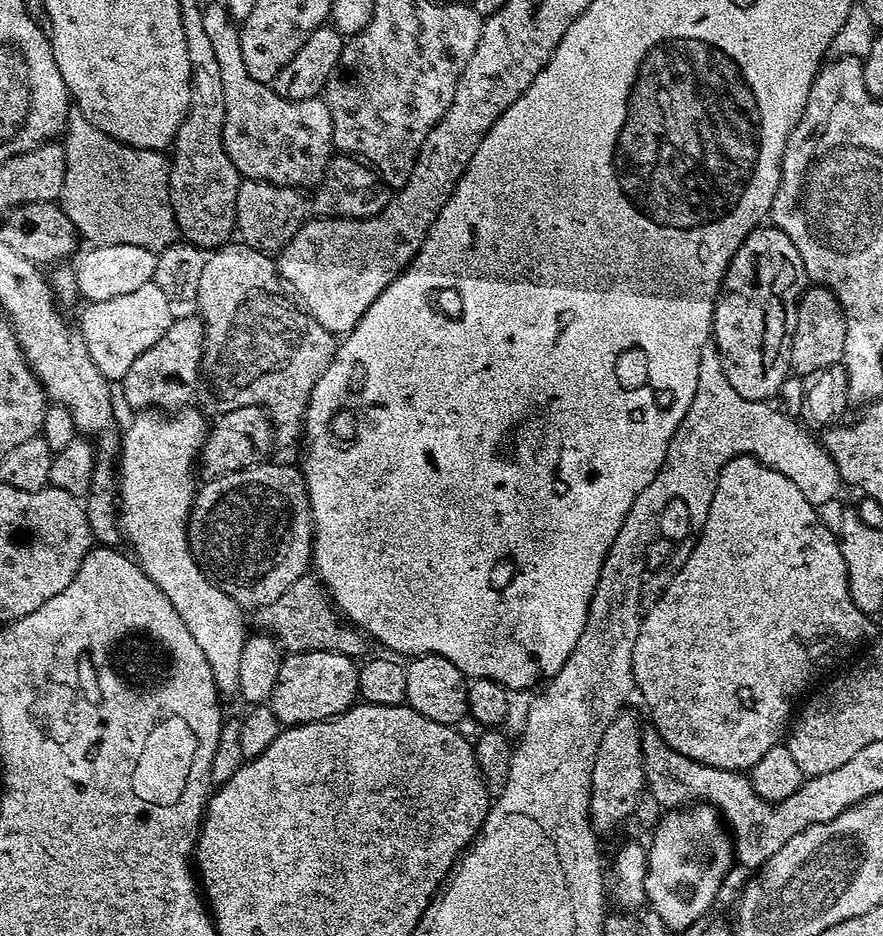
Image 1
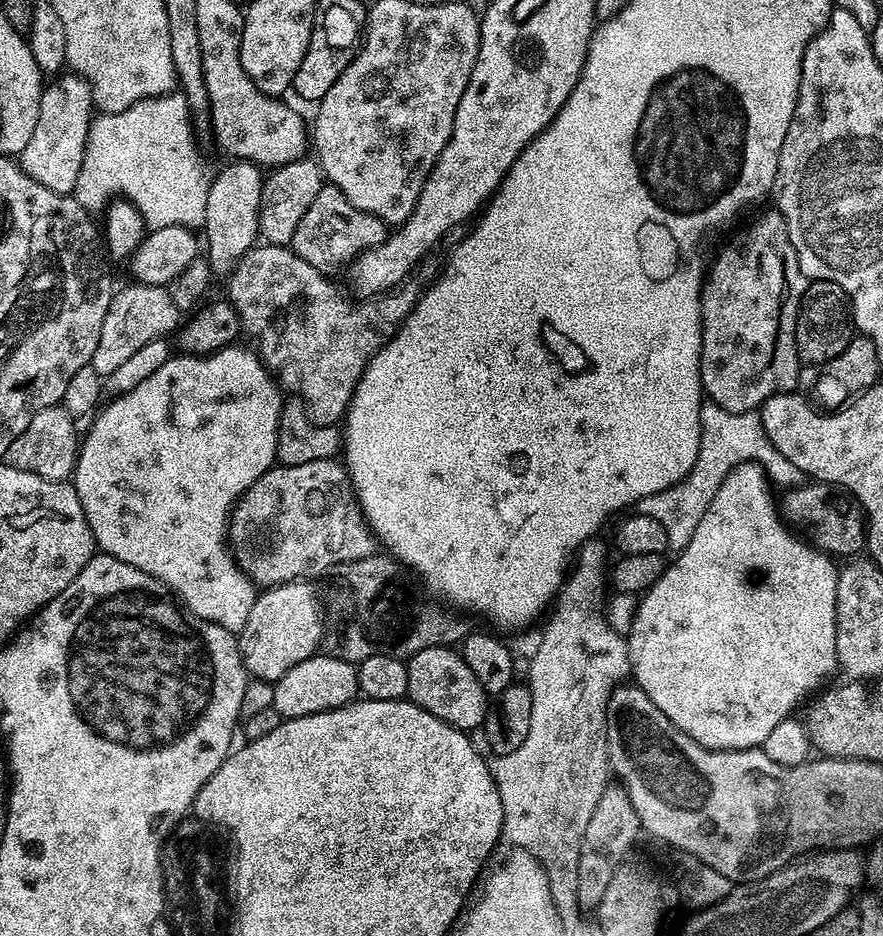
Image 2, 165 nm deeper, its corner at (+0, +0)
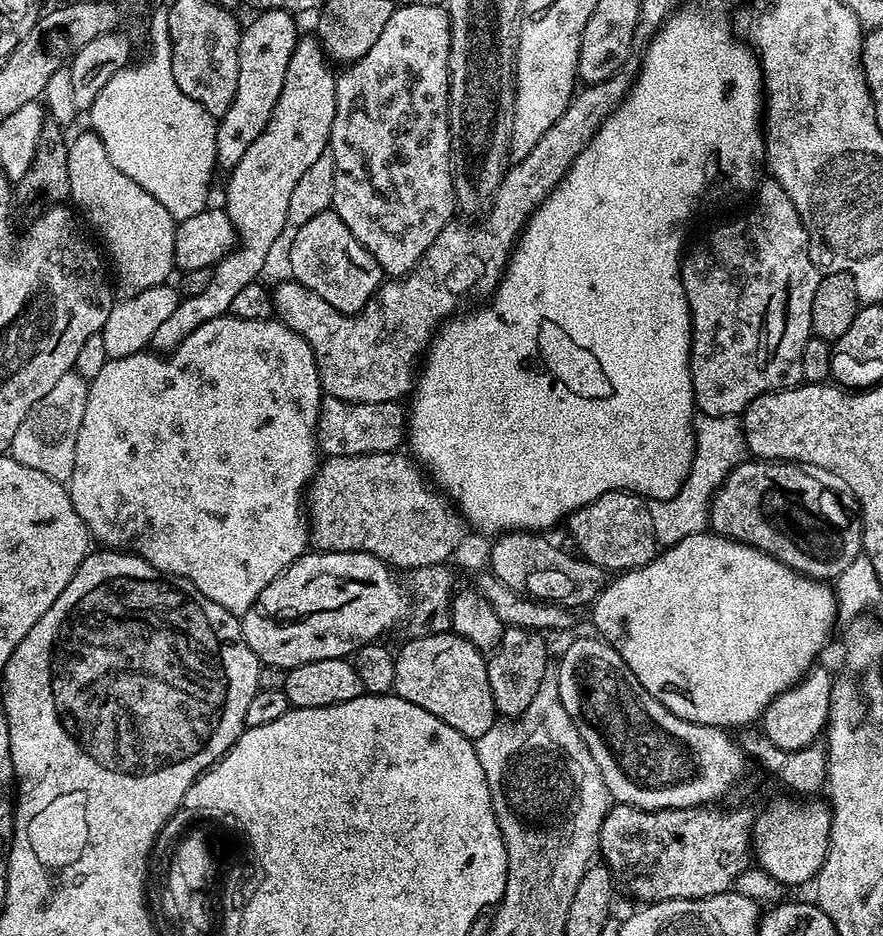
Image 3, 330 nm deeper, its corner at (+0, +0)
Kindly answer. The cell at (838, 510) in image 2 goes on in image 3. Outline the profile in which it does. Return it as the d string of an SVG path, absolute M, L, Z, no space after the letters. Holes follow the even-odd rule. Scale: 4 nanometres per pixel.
M759 458L742 462L726 477L724 485L712 498L711 531L717 536L730 536L751 544L806 576L825 582L835 581L842 570L862 554L862 517L851 495L839 496L819 478L795 462L769 462Z

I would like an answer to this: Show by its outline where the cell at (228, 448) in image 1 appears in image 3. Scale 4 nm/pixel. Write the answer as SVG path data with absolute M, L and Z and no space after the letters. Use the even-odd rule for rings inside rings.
M325 395L320 401L320 413L316 423L316 442L319 451L325 457L397 451L406 440L406 412L400 407L401 405L396 402L351 404L342 398Z

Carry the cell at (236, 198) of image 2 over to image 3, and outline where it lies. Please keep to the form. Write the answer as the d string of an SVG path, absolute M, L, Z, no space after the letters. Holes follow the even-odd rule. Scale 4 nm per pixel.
M297 39L294 54L290 54L290 66L286 70L286 82L282 82L282 94L278 94L278 106L266 122L266 130L258 134L250 150L242 154L242 162L227 173L228 185L224 188L222 207L234 226L238 243L227 256L215 264L210 283L202 294L184 296L180 305L158 325L151 347L157 353L167 354L177 348L202 322L210 322L231 313L232 303L238 293L261 279L260 271L276 244L276 239L289 227L288 211L294 186L298 186L302 174L310 165L329 151L328 139L334 126L336 109L336 78L333 65L319 39Z

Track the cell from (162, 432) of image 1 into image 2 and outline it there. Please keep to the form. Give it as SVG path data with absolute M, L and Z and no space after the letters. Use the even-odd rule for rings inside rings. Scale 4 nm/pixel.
M248 346L240 347L220 348L207 356L173 355L159 370L154 370L150 378L145 378L138 386L134 386L134 390L113 395L109 399L112 401L108 405L105 403L91 417L92 425L89 426L88 433L85 436L83 433L78 444L74 473L78 502L82 502L82 514L86 514L86 522L96 540L97 549L105 556L118 558L118 562L126 562L126 566L134 566L150 574L158 582L165 584L178 597L179 603L189 608L195 616L214 622L233 634L239 634L242 626L246 626L246 618L250 618L250 606L254 606L258 588L245 572L241 572L232 557L228 547L228 517L240 495L250 486L254 486L254 482L258 482L258 478L262 478L262 474L269 472L277 463L280 411L285 401L275 376L268 371L255 351Z

